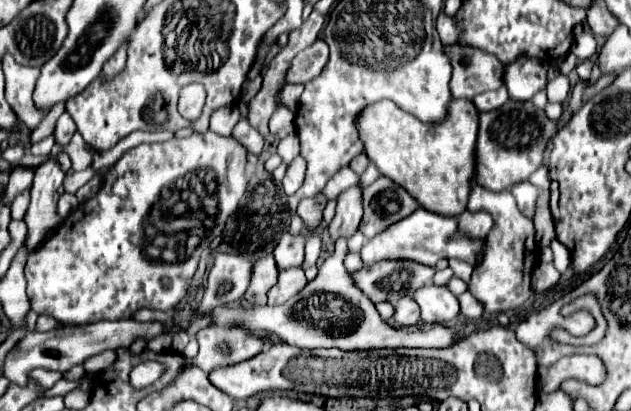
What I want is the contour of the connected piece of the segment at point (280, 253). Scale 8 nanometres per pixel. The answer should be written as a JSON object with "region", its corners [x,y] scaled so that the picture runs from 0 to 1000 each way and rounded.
{"region":[[[450,567],[444,591],[434,606],[434,625],[444,655],[456,655],[456,650],[469,650],[482,640],[482,596],[485,596],[485,577],[482,572],[463,572],[463,567]]]}

